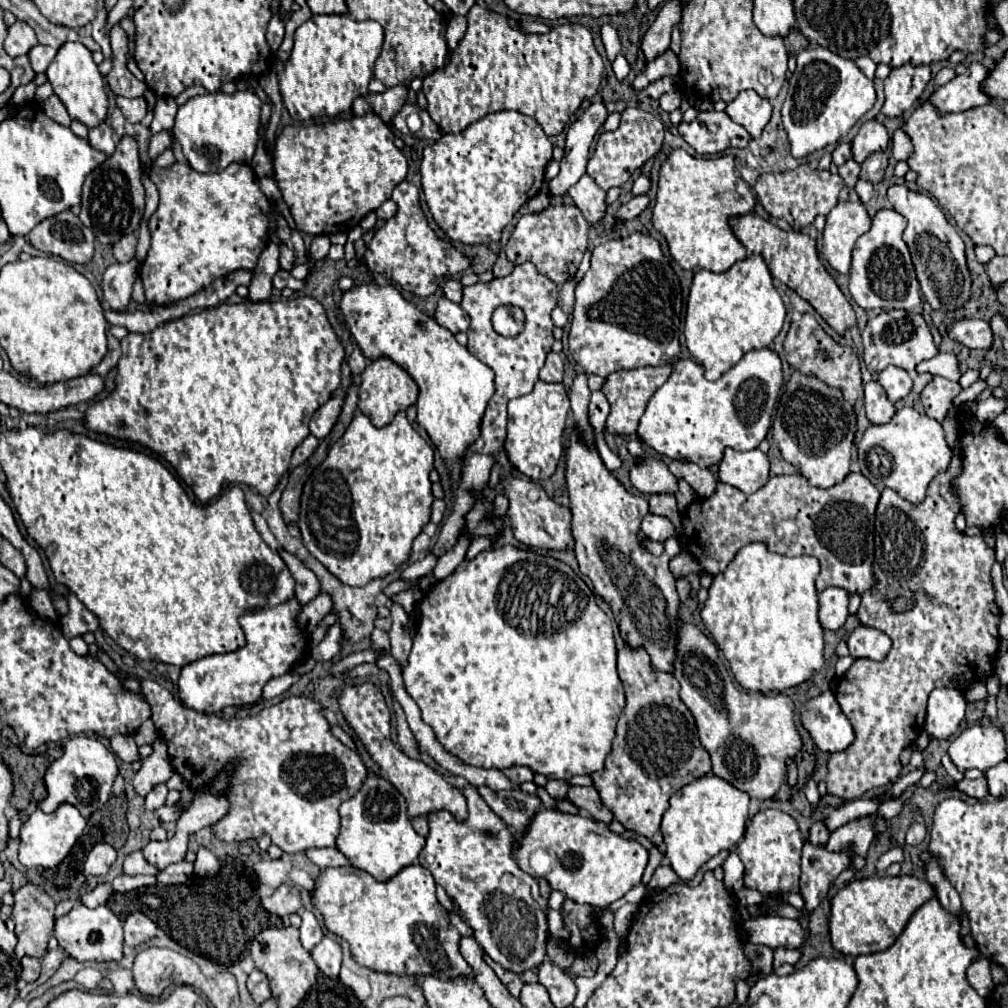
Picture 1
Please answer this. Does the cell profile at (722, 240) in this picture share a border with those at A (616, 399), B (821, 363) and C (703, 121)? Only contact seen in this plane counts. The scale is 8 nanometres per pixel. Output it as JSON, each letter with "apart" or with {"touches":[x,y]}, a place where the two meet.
{"A":"apart","B":"apart","C":{"touches":[712,156]}}

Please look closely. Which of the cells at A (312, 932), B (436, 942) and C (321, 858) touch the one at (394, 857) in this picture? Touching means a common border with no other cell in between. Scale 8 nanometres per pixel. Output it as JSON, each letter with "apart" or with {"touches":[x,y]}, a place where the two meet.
{"A":"apart","B":{"touches":[382,880]},"C":{"touches":[343,854]}}

